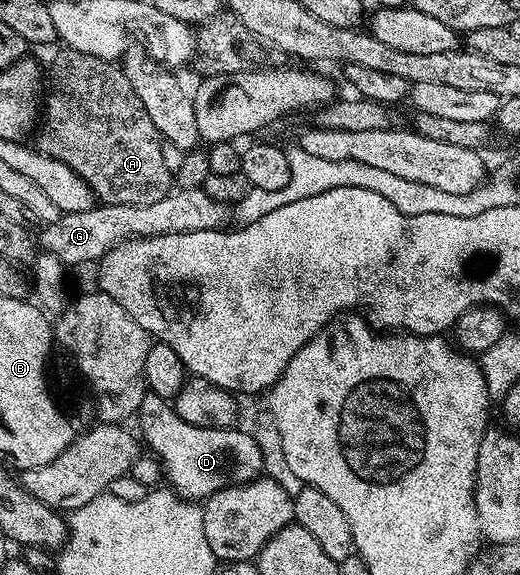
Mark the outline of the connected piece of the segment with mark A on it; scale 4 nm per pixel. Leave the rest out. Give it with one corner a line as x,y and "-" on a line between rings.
59,51
50,70
48,66
48,93
37,131
37,149
60,164
68,164
92,188
99,203
148,205
168,197
172,171
164,164
162,137
140,104
125,69
84,52

